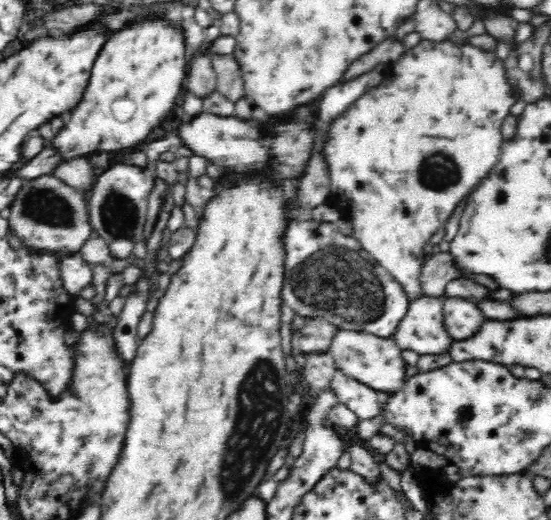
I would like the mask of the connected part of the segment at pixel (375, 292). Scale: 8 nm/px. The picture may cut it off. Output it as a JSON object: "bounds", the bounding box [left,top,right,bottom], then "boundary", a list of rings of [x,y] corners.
{"bounds":[280,218,412,338],"boundary":[[[313,218],[306,222],[289,220],[280,238],[283,246],[284,288],[281,288],[283,302],[298,315],[322,317],[338,329],[364,332],[380,338],[394,337],[412,301],[400,282],[382,267],[352,234],[340,231],[337,224],[318,222]]]}

